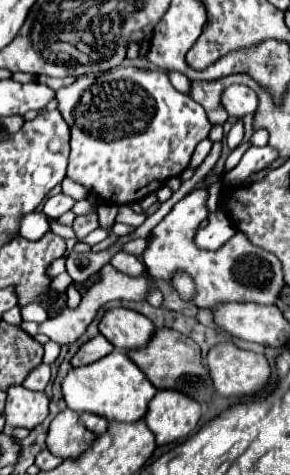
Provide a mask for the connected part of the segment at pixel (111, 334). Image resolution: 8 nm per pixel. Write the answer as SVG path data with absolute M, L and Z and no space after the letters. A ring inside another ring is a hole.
M111 308L103 314L99 322L99 332L115 346L123 350L143 348L151 334L153 322L143 314L127 308Z

